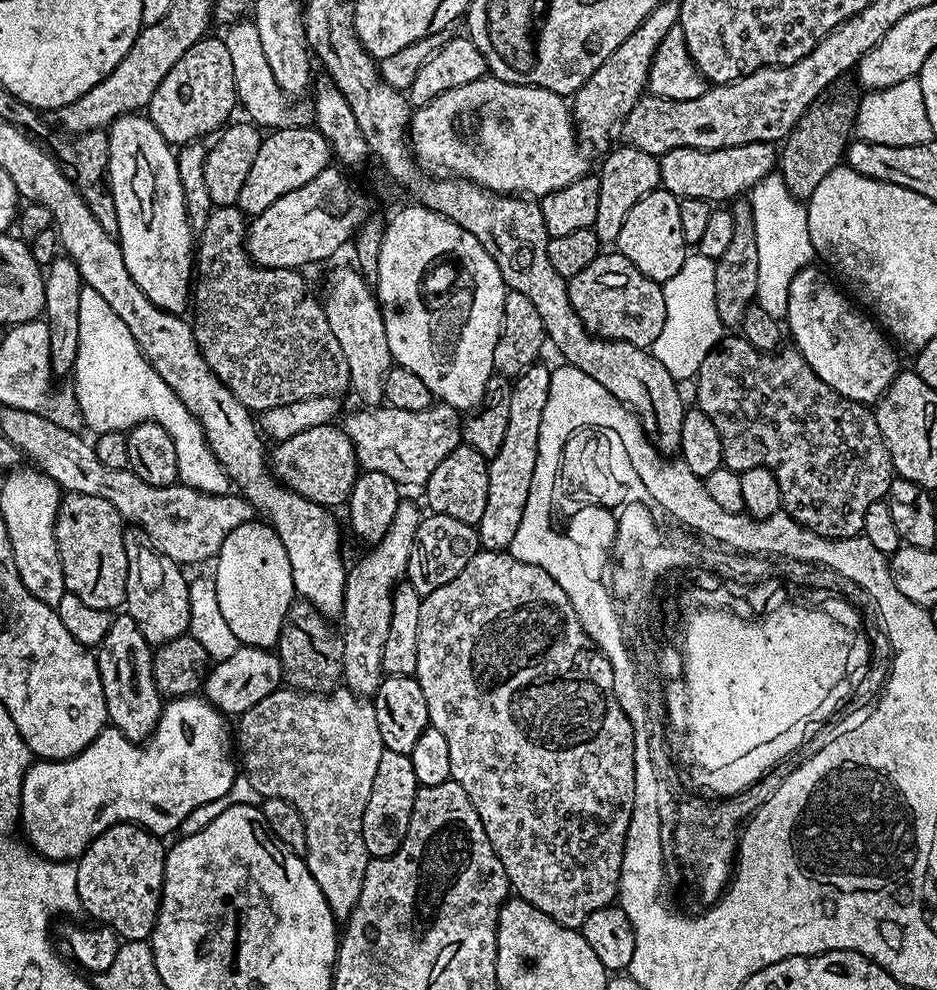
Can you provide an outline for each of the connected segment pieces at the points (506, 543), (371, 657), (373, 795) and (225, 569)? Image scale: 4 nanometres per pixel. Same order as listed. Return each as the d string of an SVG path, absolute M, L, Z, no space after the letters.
M537 362L512 380L510 423L506 426L506 438L498 454L488 460L490 486L486 490L486 511L478 525L480 546L485 552L509 551L518 525L522 523L522 510L526 510L530 481L534 478L534 461L538 459L538 433L542 427L542 410L546 410L546 398L550 398L551 377L549 365Z
M402 502L394 514L394 522L390 522L390 530L380 543L368 550L356 565L348 568L342 613L342 684L356 696L375 697L378 686L384 681L386 673L382 666L382 654L392 617L392 594L396 585L405 579L410 550L416 542L421 519L422 512L408 502Z
M384 751L374 774L374 786L370 786L366 810L362 814L362 842L366 842L369 857L393 856L398 846L402 846L402 838L406 838L406 830L410 826L417 787L411 755Z
M253 518L250 523L238 526L236 530L230 530L230 534L226 534L226 542L222 542L220 552L214 558L214 565L216 564L214 579L222 618L226 618L226 626L234 630L241 645L271 649L276 639L280 637L288 607L294 603L294 589L286 546L282 546L280 536L272 529L271 523L263 523L259 524L259 519Z

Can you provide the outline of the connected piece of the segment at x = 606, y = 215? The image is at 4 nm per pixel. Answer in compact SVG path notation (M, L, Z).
M631 146L613 147L604 157L604 165L598 169L600 177L600 193L598 194L598 218L594 218L592 228L598 234L601 245L615 245L618 234L622 234L622 222L626 222L626 214L646 198L646 194L660 188L660 162L657 157L646 154L646 150L638 150Z

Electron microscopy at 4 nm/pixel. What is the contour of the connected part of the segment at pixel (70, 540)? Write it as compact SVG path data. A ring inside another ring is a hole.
M77 492L61 495L56 515L56 549L62 562L64 591L86 602L86 606L94 606L94 610L112 612L119 609L126 598L128 559L124 545L125 527L124 517L118 514L118 510L114 510L114 506L110 506L110 502L106 502L106 498L94 498L94 494Z

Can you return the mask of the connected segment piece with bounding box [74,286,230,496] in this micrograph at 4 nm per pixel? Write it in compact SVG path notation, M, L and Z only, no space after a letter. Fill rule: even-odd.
M84 286L80 289L78 298L78 342L76 343L76 362L74 365L74 384L77 404L80 407L80 413L88 428L93 428L93 433L101 432L123 432L127 433L136 424L141 424L149 420L166 430L170 436L170 442L174 442L174 454L178 456L178 480L185 484L187 488L193 488L199 492L205 492L210 496L226 496L230 492L230 481L224 468L214 458L210 446L204 437L202 426L182 406L180 399L162 382L162 378L150 366L150 362L142 354L138 342L134 342L134 334L126 330L126 322L110 310L110 305L106 303L106 298L98 294L98 290Z

